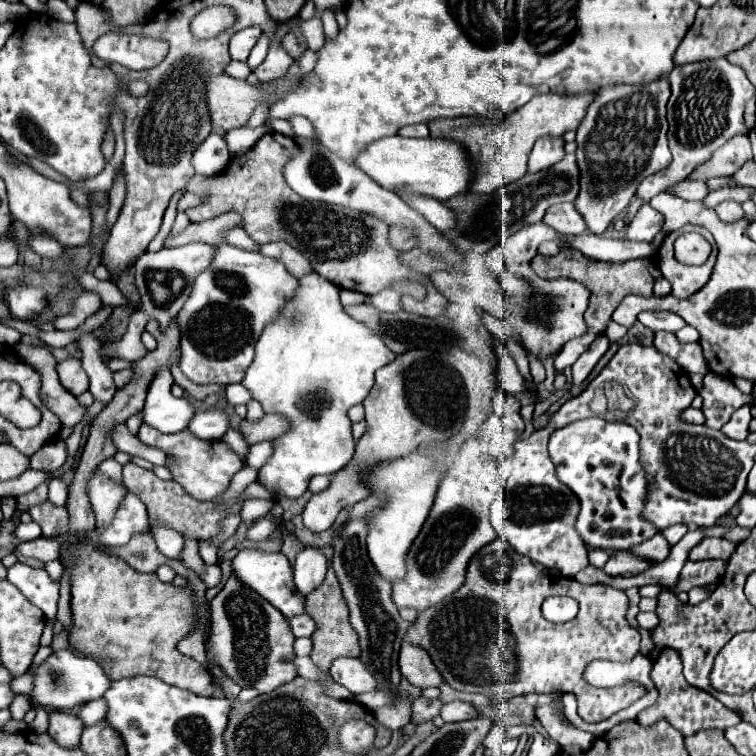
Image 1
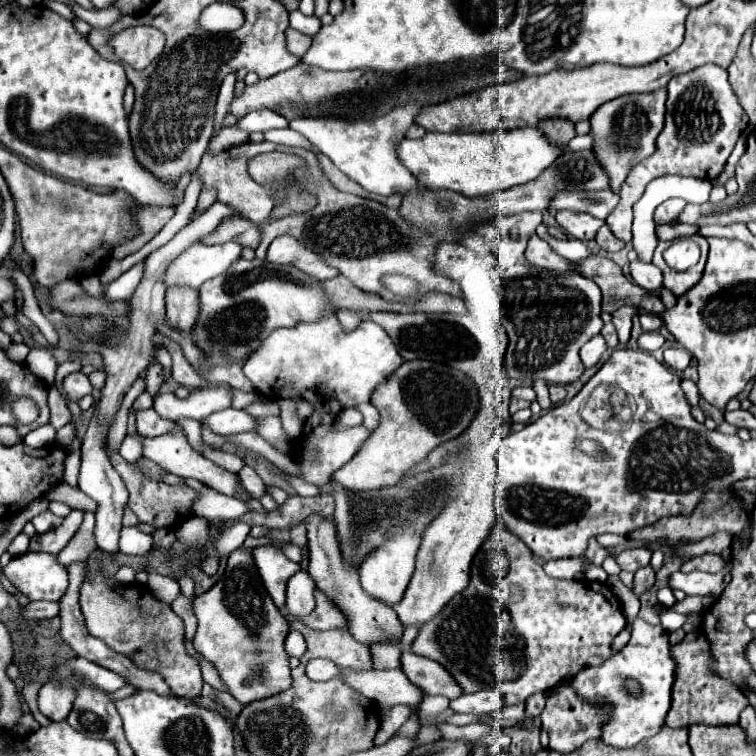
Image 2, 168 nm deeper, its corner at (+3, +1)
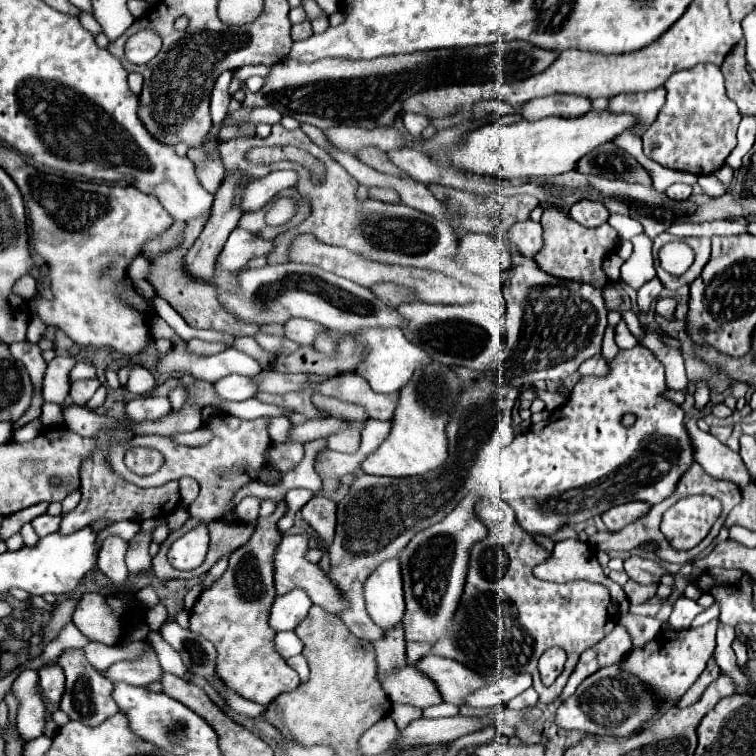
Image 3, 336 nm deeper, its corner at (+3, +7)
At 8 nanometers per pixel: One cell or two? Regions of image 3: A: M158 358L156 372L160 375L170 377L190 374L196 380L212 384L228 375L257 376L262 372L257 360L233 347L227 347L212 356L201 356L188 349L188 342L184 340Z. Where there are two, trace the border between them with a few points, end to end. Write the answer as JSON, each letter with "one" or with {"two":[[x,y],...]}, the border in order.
{"A":"one"}

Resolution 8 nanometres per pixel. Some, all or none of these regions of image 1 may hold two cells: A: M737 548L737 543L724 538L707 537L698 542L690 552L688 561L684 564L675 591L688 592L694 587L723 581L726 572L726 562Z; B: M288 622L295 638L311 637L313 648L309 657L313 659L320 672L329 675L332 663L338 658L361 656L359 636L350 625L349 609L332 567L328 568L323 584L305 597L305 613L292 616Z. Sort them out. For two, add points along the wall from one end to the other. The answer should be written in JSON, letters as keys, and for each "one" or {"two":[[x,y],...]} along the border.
{"A":{"two":[[688,561],[705,558],[721,558],[726,561]]},"B":{"two":[[305,613],[311,617],[316,625],[316,630],[311,637]]}}

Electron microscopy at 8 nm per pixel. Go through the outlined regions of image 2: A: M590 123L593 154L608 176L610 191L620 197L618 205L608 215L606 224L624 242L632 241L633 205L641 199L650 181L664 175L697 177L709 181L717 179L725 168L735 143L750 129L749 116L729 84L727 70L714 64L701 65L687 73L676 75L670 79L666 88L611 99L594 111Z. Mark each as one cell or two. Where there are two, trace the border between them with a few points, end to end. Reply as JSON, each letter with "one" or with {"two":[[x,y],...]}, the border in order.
{"A":{"two":[[666,87],[665,113],[662,129],[656,136],[656,149],[629,170],[619,194]]}}

